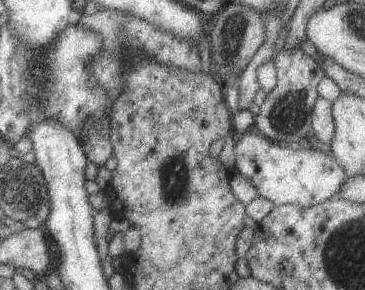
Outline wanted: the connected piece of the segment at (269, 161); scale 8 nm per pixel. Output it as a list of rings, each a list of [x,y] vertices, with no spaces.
[[[246,131],[237,138],[234,154],[236,155],[234,165],[237,171],[254,185],[260,197],[270,200],[276,207],[294,204],[310,208],[320,204],[338,196],[347,178],[344,167],[332,152],[325,154],[312,147],[293,150],[287,144],[280,145],[261,133]]]

